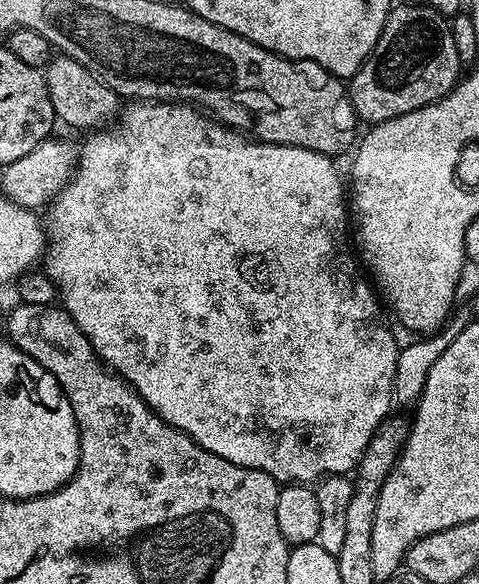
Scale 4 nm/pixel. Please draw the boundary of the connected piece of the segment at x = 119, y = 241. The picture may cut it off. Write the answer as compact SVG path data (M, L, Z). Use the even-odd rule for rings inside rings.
M137 100L126 106L129 107L126 110L124 107L120 111L119 117L112 125L90 133L86 137L90 138L82 146L79 146L79 157L76 160L73 176L48 207L48 210L50 209L49 215L44 215L43 218L47 235L47 249L43 255L43 273L57 287L60 305L71 315L73 323L84 334L88 334L89 343L95 348L95 352L100 356L102 362L110 370L116 372L125 382L129 383L133 387L133 391L164 422L179 428L187 436L191 436L191 440L195 440L203 448L207 448L207 452L215 452L215 456L219 456L223 460L231 460L231 464L239 464L243 468L255 468L267 472L278 484L313 484L331 474L348 475L350 472L356 471L357 463L360 462L367 444L373 439L373 435L376 434L381 423L390 417L389 405L392 407L395 402L393 385L395 384L399 341L397 342L396 336L389 331L389 326L385 323L384 316L381 315L383 306L375 293L374 287L370 283L369 287L361 279L361 274L357 271L357 266L359 267L358 259L355 254L349 251L349 242L351 246L351 218L347 213L346 203L345 206L341 203L341 197L344 194L346 197L347 190L346 187L345 190L341 187L341 178L337 175L336 164L333 163L336 161L330 155L320 154L311 148L250 140L246 135L231 130L228 126L222 126L220 122L214 120L208 113L202 112L198 107L183 102Z

